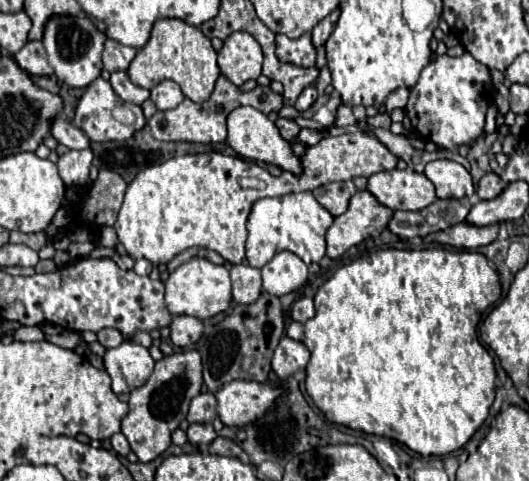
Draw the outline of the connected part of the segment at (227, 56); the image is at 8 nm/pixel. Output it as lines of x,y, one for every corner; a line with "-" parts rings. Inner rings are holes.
232,33
218,53
218,67
234,85
258,79
262,71
262,49
248,33

